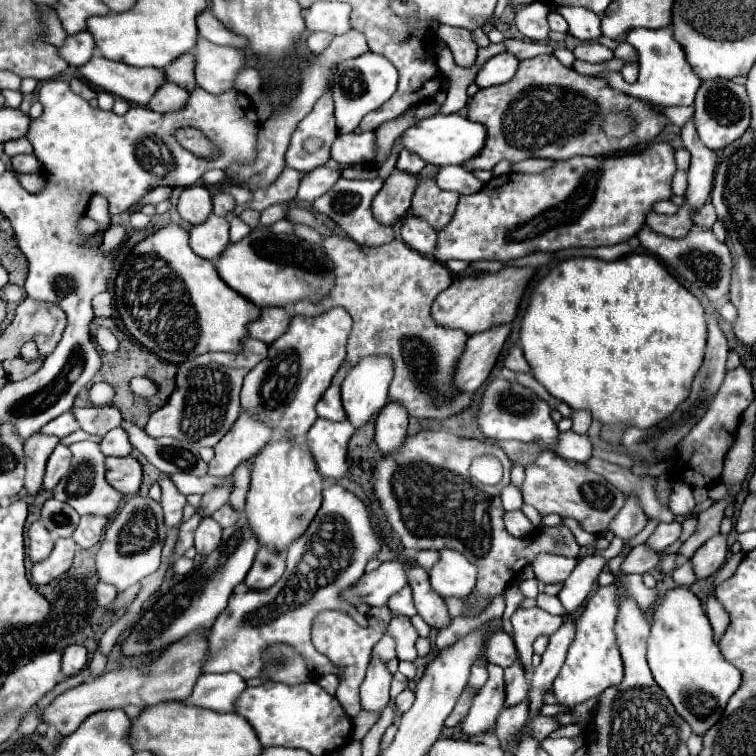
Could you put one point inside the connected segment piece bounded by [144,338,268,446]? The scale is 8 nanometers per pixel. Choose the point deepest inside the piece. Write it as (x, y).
(206, 403)

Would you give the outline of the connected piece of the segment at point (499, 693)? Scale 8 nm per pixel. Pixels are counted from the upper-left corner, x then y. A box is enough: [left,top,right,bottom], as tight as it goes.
[462,664,506,736]

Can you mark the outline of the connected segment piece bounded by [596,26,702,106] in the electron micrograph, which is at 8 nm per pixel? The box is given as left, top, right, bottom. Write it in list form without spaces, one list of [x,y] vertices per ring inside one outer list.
[[[672,26],[660,28],[660,30],[632,30],[626,38],[628,44],[632,44],[638,50],[640,56],[640,76],[634,84],[622,82],[622,76],[614,70],[604,70],[600,74],[596,74],[598,78],[606,78],[608,86],[630,94],[634,98],[640,100],[648,100],[660,106],[692,106],[694,104],[694,96],[698,86],[702,84],[700,78],[694,74],[692,66],[686,60],[684,48],[676,42],[674,34],[672,34]]]

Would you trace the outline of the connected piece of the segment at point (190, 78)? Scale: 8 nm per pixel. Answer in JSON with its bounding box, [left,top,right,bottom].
[164,54,198,92]

